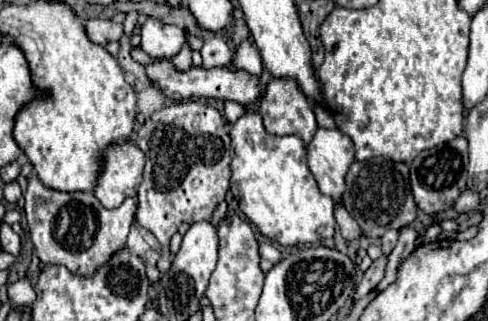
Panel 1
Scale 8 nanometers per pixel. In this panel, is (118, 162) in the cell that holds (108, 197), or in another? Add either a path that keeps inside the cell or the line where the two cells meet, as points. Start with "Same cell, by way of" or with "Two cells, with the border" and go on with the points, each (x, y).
Same cell, by way of (108, 178)

